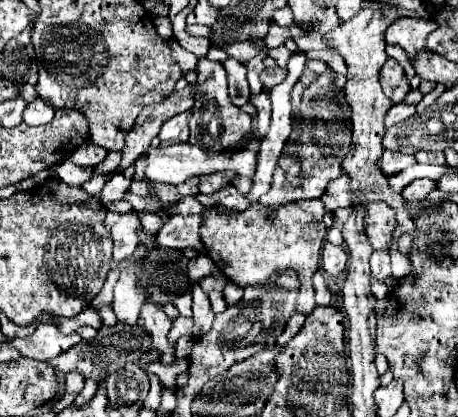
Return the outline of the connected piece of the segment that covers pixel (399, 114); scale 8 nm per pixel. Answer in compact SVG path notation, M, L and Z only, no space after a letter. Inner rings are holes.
M398 103L398 105L394 105L394 107L388 111L388 115L386 115L386 119L384 119L384 127L390 129L392 125L396 125L396 123L400 123L400 121L410 119L410 115L414 115L414 113L416 113L416 107L414 107L414 105Z

